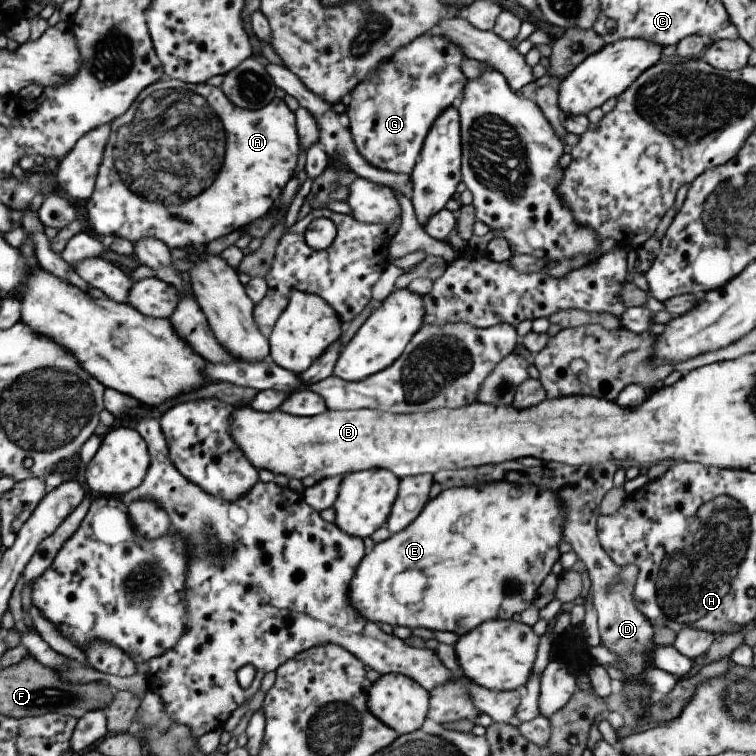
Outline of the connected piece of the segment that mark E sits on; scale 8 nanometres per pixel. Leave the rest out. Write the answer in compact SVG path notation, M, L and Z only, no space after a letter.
M483 482L476 488L466 488L460 486L458 488L443 489L436 498L430 499L422 512L409 524L404 530L391 534L388 539L374 545L373 550L364 556L362 562L358 564L358 570L354 574L354 578L350 580L348 586L348 600L350 604L358 610L358 614L370 622L377 624L390 624L390 626L402 626L414 629L425 628L431 631L442 630L454 632L457 636L468 634L470 630L474 630L476 626L480 626L482 622L494 619L511 619L516 612L523 612L533 604L533 600L537 594L538 588L545 578L550 576L552 566L560 560L561 553L559 551L560 542L563 540L562 526L566 522L566 514L562 510L562 504L558 504L554 492L548 490L540 490L540 488L524 488L524 486L514 486L508 482L494 482L488 484Z

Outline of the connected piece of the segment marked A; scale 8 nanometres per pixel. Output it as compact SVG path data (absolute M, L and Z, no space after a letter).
M163 76L161 80L144 88L125 114L109 123L111 134L103 153L103 162L99 167L95 181L95 190L87 201L86 214L90 223L90 232L98 237L113 237L129 240L132 245L145 239L155 239L162 242L168 249L186 249L188 247L204 248L218 238L232 232L244 230L252 222L267 215L274 201L281 195L287 183L295 176L299 155L299 139L296 129L295 112L292 112L282 99L274 98L267 106L259 110L247 110L235 106L216 88L207 83L198 85L184 83L177 79Z

